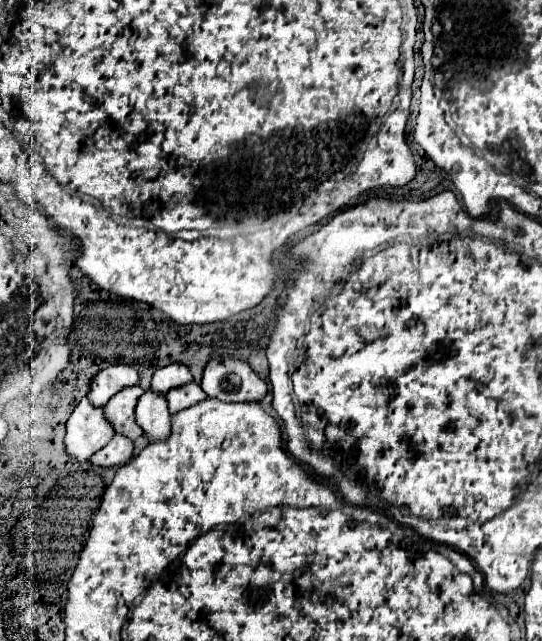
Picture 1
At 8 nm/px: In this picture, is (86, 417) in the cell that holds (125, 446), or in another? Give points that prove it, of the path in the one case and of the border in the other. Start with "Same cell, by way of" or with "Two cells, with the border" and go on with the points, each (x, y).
Two cells, with the border (88, 461), (95, 452), (98, 452), (109, 443), (114, 433)

